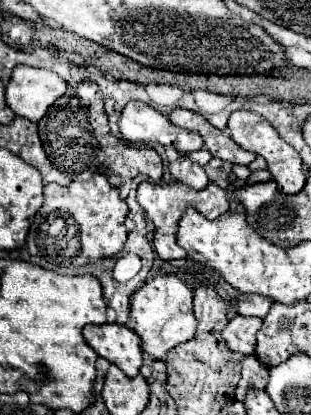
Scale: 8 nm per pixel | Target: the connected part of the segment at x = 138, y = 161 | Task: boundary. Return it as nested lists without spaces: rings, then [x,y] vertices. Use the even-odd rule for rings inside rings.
[[[82,82],[70,88],[60,104],[50,106],[46,116],[38,122],[40,140],[50,162],[70,178],[90,178],[96,172],[106,172],[112,186],[120,188],[138,174],[146,174],[150,182],[162,180],[162,158],[150,146],[130,146],[112,136],[108,116],[104,112],[104,98],[94,82]]]

